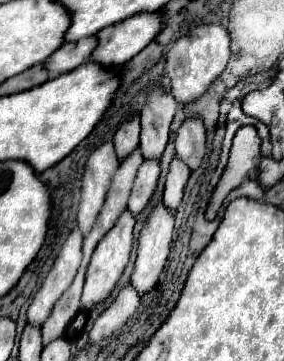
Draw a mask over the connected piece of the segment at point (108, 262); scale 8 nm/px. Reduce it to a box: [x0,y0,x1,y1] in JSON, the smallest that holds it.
[81,210,135,310]

